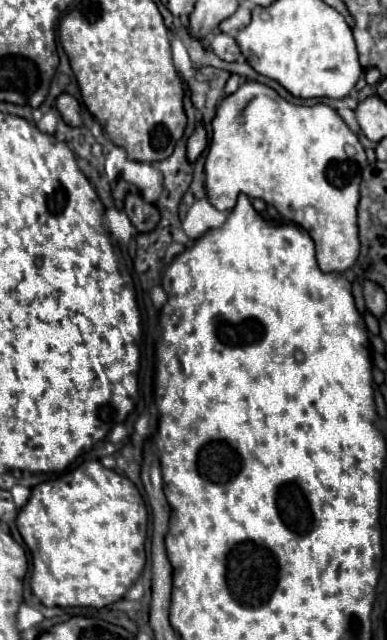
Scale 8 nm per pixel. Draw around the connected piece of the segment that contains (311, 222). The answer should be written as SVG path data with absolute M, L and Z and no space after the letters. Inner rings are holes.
M243 81L235 93L219 101L211 127L213 135L205 157L205 187L207 199L215 209L231 211L239 193L251 199L263 199L273 205L281 217L311 233L317 247L317 263L325 273L343 273L355 263L359 255L359 181L367 157L357 135L345 125L335 109L325 103L311 107L295 105L279 97L279 93L265 83Z

